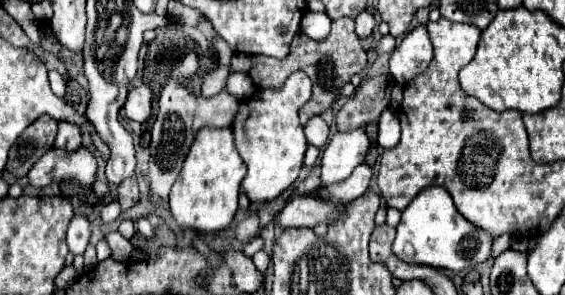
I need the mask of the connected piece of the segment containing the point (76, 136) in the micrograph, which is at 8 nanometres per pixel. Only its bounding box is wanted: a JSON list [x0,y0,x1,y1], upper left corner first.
[54,122,82,152]

